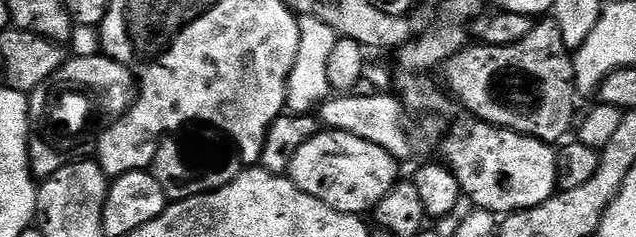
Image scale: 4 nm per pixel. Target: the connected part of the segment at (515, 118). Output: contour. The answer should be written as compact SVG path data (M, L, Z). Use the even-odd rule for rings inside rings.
M552 19L538 20L529 35L524 36L519 42L511 43L510 46L474 44L470 44L445 62L444 88L448 96L456 104L458 101L476 120L515 130L516 133L540 141L560 142L560 137L569 129L569 104L573 101L575 82L571 53L563 43L559 23ZM516 73L537 84L537 93L541 96L537 109L521 113L497 99L495 93L501 92L502 89L526 87L526 81L517 79Z

